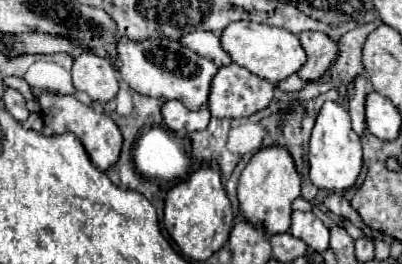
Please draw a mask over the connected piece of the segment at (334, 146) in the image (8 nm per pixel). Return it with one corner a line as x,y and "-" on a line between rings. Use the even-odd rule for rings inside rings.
327,100
315,120
315,128
309,140
309,176
317,188
345,190
355,184
361,172
361,138
351,126
351,116
341,104

